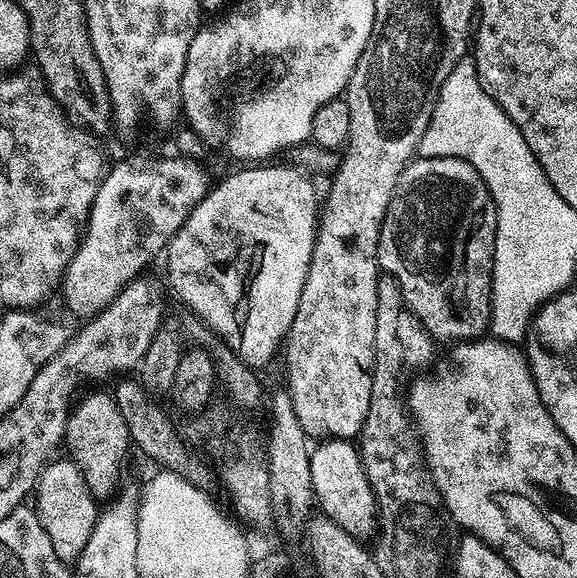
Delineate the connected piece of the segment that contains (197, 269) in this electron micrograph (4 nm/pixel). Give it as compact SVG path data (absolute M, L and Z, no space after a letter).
M274 163L240 167L221 185L213 184L166 250L168 281L181 303L193 309L197 313L193 314L249 367L264 365L275 353L277 356L288 336L298 299L302 299L318 220L318 197L316 201L311 179L288 165L270 164Z

